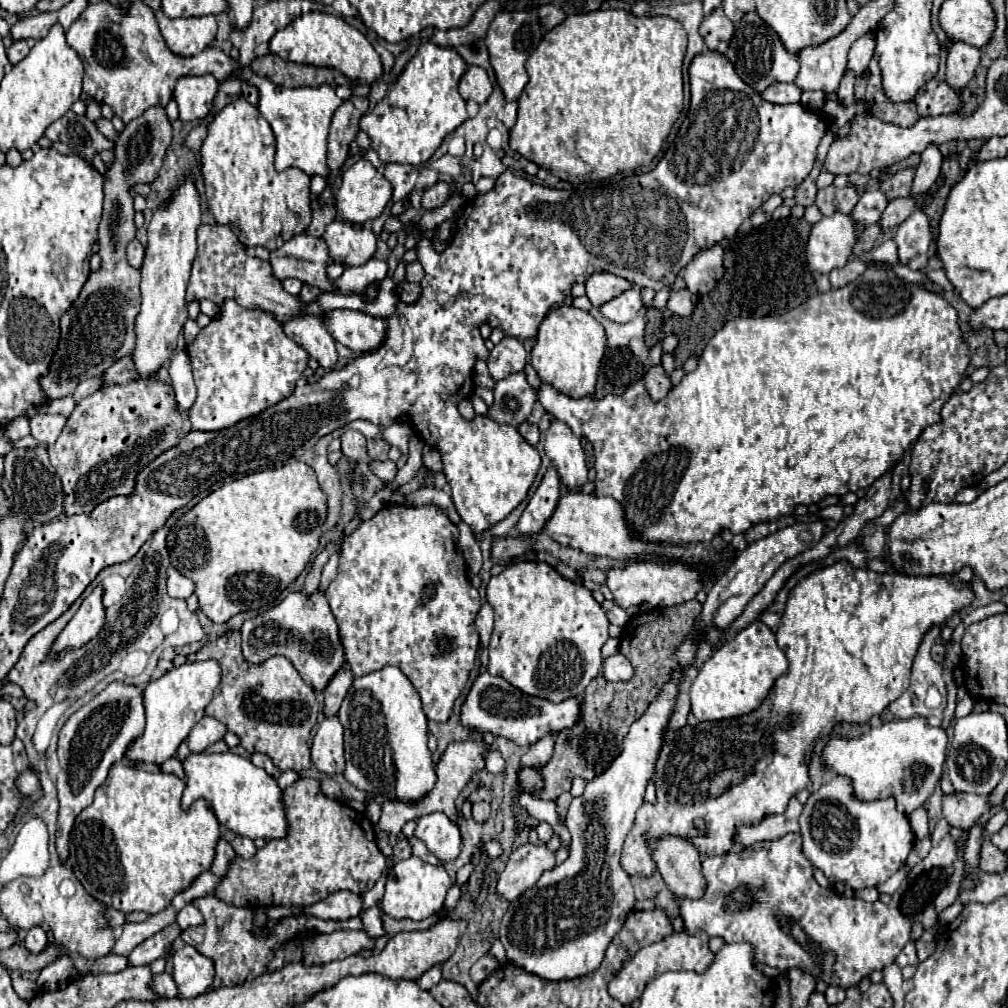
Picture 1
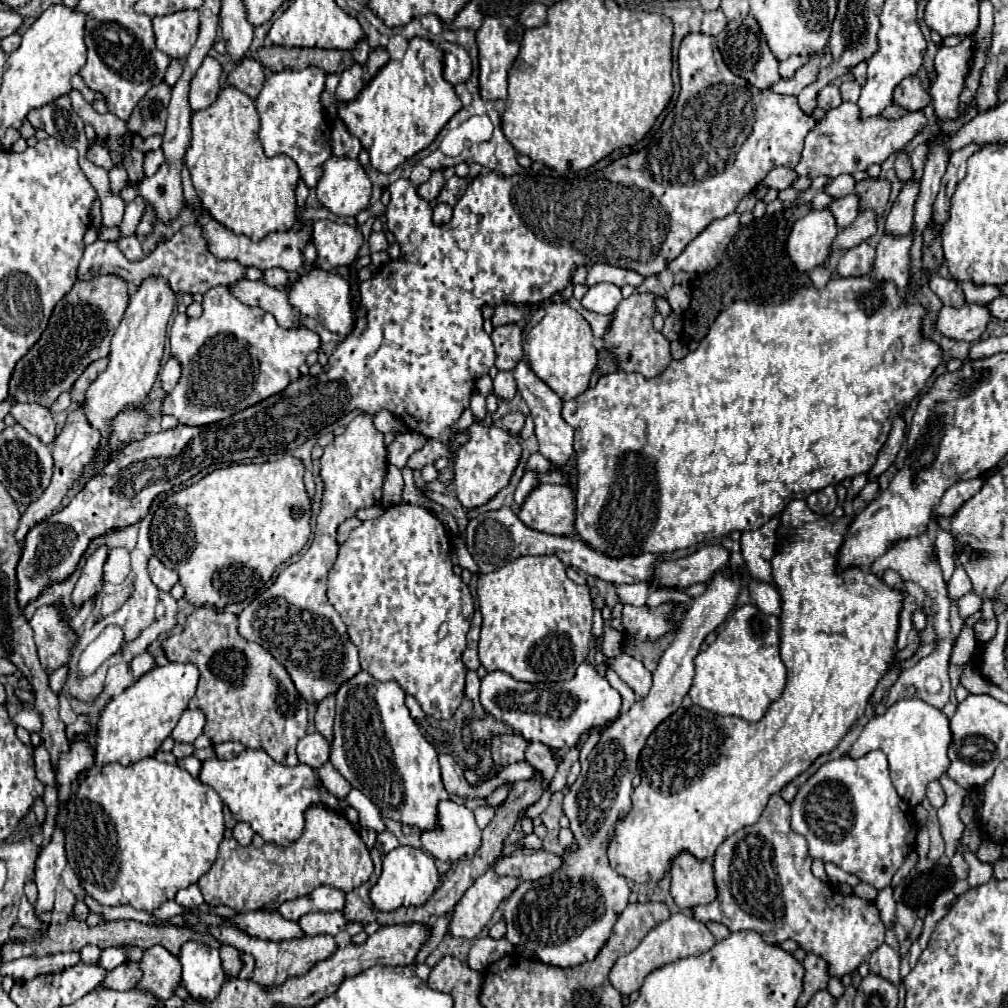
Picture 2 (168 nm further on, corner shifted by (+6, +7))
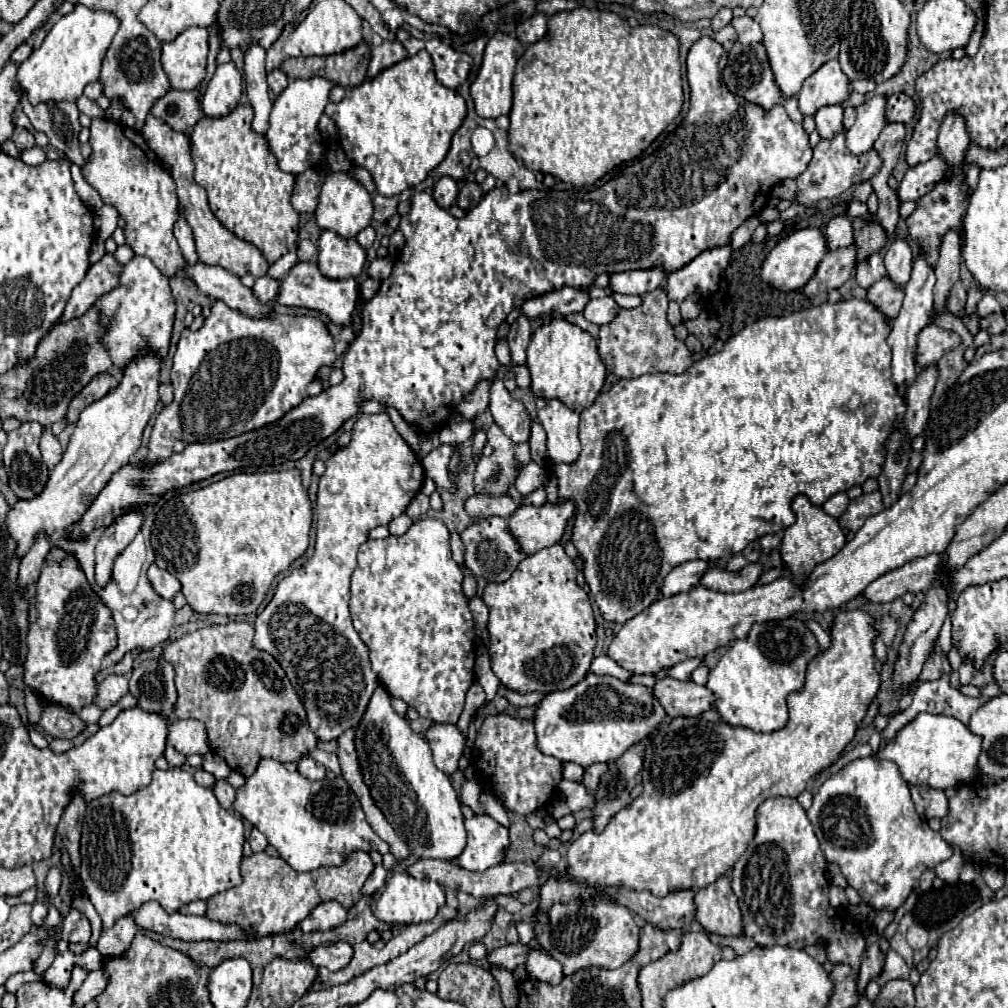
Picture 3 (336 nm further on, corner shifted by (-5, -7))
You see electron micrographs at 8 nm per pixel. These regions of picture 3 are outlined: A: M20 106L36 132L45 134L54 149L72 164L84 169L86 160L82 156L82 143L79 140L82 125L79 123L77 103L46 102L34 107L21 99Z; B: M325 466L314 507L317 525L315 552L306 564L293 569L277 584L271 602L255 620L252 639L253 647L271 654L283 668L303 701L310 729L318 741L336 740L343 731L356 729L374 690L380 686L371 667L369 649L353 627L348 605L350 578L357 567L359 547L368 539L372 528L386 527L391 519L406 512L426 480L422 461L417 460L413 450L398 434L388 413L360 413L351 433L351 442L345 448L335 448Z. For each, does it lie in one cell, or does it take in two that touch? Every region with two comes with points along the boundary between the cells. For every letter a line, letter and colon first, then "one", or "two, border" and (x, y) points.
A: one
B: one

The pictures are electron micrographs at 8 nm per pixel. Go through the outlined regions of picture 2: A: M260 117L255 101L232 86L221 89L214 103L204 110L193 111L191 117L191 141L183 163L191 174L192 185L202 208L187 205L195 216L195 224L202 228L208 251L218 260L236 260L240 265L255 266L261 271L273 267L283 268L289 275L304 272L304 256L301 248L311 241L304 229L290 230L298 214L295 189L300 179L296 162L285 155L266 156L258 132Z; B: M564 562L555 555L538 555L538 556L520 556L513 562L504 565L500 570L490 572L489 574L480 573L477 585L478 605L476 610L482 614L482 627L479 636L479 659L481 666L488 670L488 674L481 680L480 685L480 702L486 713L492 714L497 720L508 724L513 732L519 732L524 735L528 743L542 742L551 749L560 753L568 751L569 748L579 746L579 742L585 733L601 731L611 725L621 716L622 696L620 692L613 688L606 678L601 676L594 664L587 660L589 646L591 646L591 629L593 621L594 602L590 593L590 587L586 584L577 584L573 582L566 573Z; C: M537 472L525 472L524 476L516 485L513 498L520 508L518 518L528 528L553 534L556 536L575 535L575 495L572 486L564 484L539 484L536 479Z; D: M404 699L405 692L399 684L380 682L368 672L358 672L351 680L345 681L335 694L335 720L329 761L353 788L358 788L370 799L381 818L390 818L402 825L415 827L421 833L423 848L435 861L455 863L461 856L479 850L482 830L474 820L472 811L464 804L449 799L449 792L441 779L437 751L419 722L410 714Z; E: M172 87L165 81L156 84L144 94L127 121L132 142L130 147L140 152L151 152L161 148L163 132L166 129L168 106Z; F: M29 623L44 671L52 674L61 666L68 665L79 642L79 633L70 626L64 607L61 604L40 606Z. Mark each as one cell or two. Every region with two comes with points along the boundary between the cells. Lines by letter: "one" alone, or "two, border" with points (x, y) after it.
A: two, border (202, 208), (235, 233), (247, 235), (253, 241), (261, 240), (272, 231), (289, 230)
B: two, border (586, 659), (577, 667), (572, 677), (558, 681), (522, 681), (500, 669), (488, 672)
C: two, border (539, 485), (525, 497), (519, 506)
D: two, border (448, 799), (446, 798), (438, 803), (437, 824), (432, 829), (420, 832)
E: two, border (132, 135), (138, 134), (144, 138), (152, 134), (160, 135)
F: one

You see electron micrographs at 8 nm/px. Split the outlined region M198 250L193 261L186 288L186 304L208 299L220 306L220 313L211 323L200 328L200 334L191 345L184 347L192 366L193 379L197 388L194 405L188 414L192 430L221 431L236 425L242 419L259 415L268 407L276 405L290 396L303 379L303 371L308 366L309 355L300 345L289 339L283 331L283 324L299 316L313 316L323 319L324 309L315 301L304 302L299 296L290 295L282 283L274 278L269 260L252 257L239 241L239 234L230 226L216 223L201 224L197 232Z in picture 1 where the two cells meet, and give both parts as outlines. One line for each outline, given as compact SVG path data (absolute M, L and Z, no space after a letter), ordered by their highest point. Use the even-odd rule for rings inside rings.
M216 223L201 224L197 232L198 250L193 261L191 274L186 288L186 304L208 299L216 305L232 299L245 309L264 311L273 315L281 324L299 316L313 316L323 319L324 309L315 301L304 302L299 296L290 295L282 283L274 278L269 260L252 257L239 241L239 234L230 226Z
M232 299L224 301L220 306L220 313L211 319L207 327L200 328L199 333L191 345L184 347L190 358L197 388L194 405L188 412L192 430L221 431L236 425L242 419L259 415L268 407L290 396L302 381L302 373L308 366L308 352L288 338L283 331L283 324L274 319L273 315L245 309Z

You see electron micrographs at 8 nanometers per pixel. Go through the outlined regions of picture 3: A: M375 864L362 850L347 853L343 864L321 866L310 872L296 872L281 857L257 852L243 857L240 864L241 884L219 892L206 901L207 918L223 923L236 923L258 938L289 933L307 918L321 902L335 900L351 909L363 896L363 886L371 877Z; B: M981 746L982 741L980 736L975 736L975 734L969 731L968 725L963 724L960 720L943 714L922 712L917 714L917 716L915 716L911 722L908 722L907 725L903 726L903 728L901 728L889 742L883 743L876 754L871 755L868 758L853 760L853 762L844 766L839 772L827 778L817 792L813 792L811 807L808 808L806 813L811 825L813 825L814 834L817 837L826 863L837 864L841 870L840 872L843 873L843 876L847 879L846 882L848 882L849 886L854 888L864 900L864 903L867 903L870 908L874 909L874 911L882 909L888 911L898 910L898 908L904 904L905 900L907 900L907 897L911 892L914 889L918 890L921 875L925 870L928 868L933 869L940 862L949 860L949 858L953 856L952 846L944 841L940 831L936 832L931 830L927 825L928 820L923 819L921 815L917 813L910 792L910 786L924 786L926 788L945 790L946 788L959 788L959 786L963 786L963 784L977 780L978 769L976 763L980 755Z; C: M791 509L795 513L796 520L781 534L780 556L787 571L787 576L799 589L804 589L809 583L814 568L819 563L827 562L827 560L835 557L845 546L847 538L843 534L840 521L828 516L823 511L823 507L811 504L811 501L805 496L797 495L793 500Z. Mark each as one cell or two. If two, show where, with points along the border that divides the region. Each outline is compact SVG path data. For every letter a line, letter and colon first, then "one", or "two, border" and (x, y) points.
A: one
B: two, border (873, 756), (879, 759), (890, 759), (898, 767), (900, 775), (910, 785)
C: one

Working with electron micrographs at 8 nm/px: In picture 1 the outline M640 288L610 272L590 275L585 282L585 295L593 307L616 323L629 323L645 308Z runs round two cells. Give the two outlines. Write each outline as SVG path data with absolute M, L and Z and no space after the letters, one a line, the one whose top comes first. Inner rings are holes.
M610 272L594 273L585 282L585 295L593 307L600 308L632 287L630 281Z
M633 286L631 289L618 295L618 297L608 301L608 303L604 303L599 308L600 313L610 319L610 321L621 324L629 323L634 317L638 316L641 309L645 308L640 291L638 286Z

